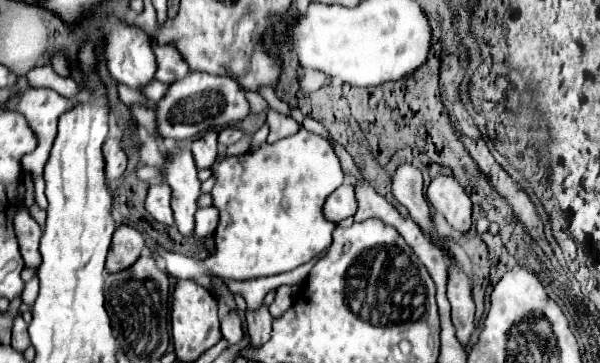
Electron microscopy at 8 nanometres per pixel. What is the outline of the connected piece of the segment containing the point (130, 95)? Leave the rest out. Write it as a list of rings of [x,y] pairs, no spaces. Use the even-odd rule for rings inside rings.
[[[117,83],[117,93],[119,93],[119,99],[121,99],[125,105],[131,105],[131,103],[145,103],[145,105],[155,107],[155,103],[147,101],[147,99],[145,99],[137,89],[129,89],[127,85]]]

